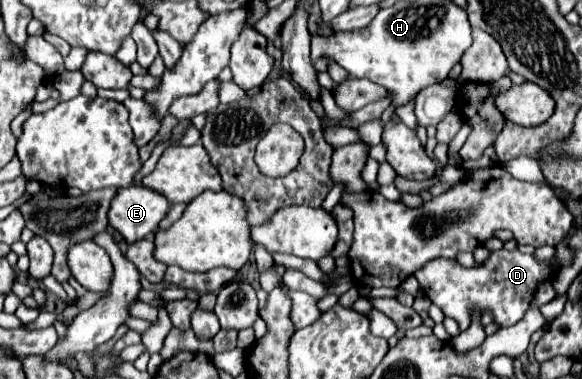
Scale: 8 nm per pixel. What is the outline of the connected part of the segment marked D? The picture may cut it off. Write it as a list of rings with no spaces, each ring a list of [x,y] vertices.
[[[502,249],[490,253],[488,263],[476,269],[464,269],[458,261],[434,259],[416,273],[416,279],[420,281],[426,297],[430,297],[430,301],[438,305],[446,317],[452,317],[460,325],[460,331],[464,331],[470,323],[472,309],[490,309],[496,323],[512,325],[524,315],[528,307],[546,305],[554,299],[552,279],[556,277],[556,271],[558,269],[554,265],[554,259],[538,263],[532,255],[524,255],[518,251],[508,253]]]

